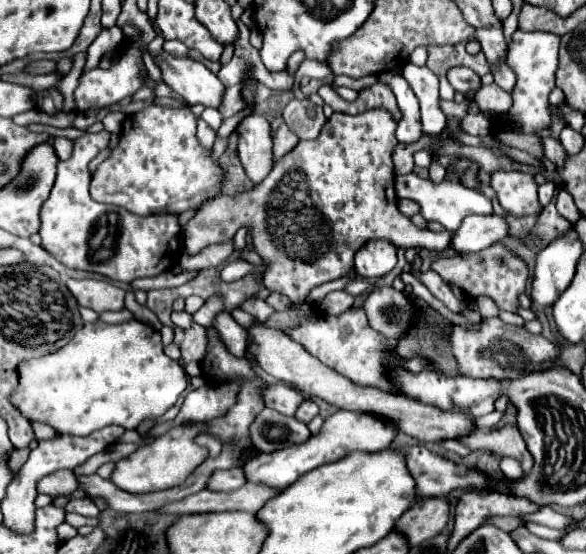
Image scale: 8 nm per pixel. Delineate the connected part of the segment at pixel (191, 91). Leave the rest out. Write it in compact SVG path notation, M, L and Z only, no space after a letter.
M165 49L153 59L161 71L161 79L179 95L185 103L201 103L205 107L219 107L225 95L223 83L201 61L189 55L177 57Z

